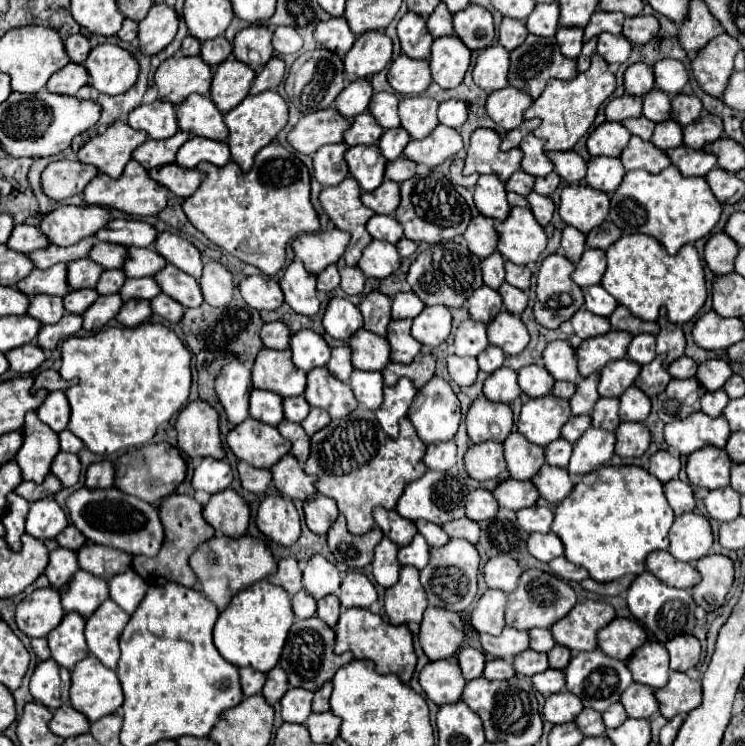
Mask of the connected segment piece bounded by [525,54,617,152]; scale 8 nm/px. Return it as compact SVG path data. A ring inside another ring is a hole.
M591 56L591 68L587 72L577 74L573 80L549 80L545 92L527 108L525 120L541 118L541 124L533 130L535 136L547 138L545 150L571 150L577 140L591 128L599 106L613 94L617 80L613 72L609 72L609 64L599 56Z

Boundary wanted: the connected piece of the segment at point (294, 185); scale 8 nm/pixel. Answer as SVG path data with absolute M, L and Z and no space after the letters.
M277 140L259 150L255 164L249 172L243 172L235 162L229 162L223 168L217 168L213 164L203 164L203 170L207 178L205 182L201 182L199 190L183 202L183 212L187 214L191 224L197 230L201 230L213 244L221 246L241 262L257 266L263 274L273 276L275 272L281 270L281 266L285 264L285 248L291 238L295 238L301 232L317 232L321 226L319 214L311 204L309 170L291 148L281 146Z

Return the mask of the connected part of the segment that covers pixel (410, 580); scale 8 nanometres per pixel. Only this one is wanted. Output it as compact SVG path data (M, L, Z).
M403 566L399 582L385 592L385 614L391 624L421 622L427 608L425 590L419 582L419 570Z

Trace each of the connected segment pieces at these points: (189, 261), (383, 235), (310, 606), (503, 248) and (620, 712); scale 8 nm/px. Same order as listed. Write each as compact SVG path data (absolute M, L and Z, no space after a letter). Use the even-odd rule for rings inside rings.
M161 232L155 240L155 250L173 266L177 266L179 270L191 274L193 278L201 278L203 272L203 260L201 260L201 252L189 242L183 240L177 234L171 232Z
M373 214L371 220L367 222L367 230L375 240L383 240L383 242L391 242L391 244L401 240L401 236L403 236L403 228L393 214L389 214L389 216Z
M301 588L297 594L293 594L293 612L297 618L315 616L315 598Z
M513 206L507 220L497 222L495 230L501 236L497 250L513 264L537 262L547 246L547 234L529 208Z
M619 702L613 704L613 706L609 706L609 710L603 712L603 722L605 722L607 728L617 728L625 720L627 720L627 712L625 712L625 708Z

